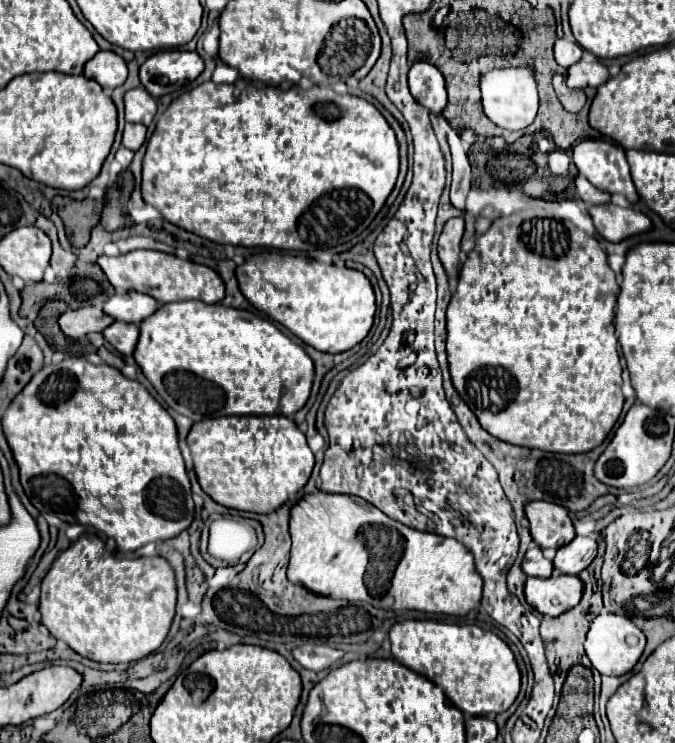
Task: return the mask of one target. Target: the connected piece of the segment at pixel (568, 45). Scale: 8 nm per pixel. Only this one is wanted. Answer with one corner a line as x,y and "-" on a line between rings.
558,40
556,46
554,46
554,56
556,56
556,62
562,68
570,68
570,64
576,64
578,60
582,60
584,52
582,52
582,48
576,42

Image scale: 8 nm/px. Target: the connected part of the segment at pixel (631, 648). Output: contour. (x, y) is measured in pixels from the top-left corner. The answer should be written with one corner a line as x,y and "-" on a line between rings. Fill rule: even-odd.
618,614
596,616
588,630
586,642
584,642
586,656
590,658
592,666
600,674
606,674
606,676
622,676
626,672
630,672
634,668
634,664
638,662
644,646
646,646
646,638
640,632
640,628
636,628
630,620
626,620
624,616
618,616

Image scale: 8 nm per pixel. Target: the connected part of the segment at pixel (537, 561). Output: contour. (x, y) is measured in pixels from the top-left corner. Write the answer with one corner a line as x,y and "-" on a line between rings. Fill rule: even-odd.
530,544
528,550
526,550
526,556
524,556
524,562
522,562
522,570
526,576
540,576
540,578
548,578
552,574
552,562
546,560
542,556
542,550
538,544

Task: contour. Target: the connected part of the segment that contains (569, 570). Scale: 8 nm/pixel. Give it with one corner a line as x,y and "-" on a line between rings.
576,536
570,544
558,548
554,556
554,568
562,574
578,576
596,558
596,540

